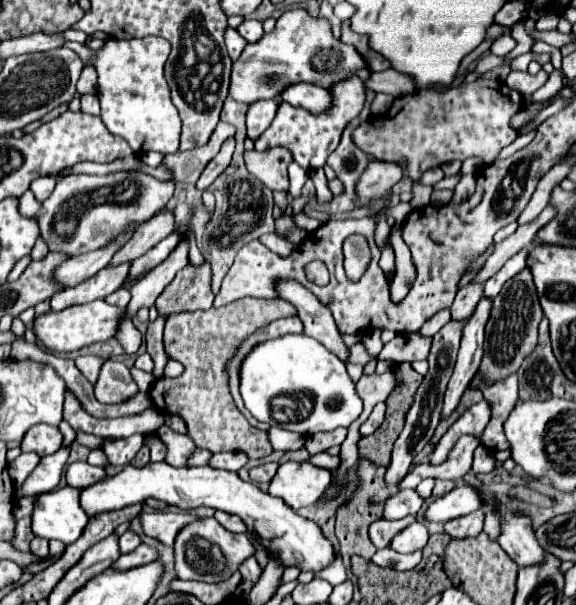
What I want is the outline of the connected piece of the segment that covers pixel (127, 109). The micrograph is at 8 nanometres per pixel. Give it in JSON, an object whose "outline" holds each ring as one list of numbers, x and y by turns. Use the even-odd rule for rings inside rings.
{"outline":[[155,35,141,39,109,39,99,51,91,51,83,43,65,43,65,47,75,51,85,65,97,69,101,121,109,133,123,137,135,153,157,151,161,155,171,155,179,149,181,119,165,79,165,63,171,53,167,39]]}

